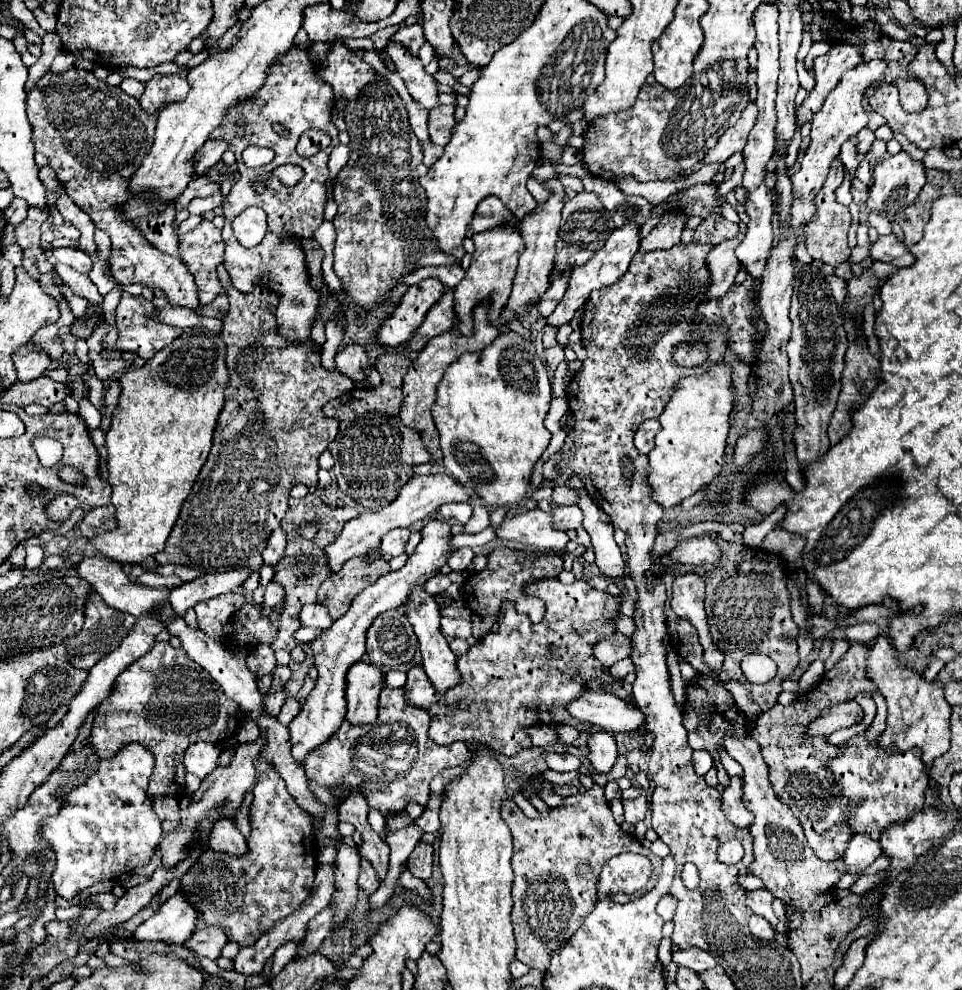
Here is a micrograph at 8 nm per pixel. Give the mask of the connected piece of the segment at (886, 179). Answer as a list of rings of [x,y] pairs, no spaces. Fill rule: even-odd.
[[[901,150],[899,154],[877,162],[877,166],[873,170],[873,184],[869,186],[867,206],[871,212],[879,212],[889,222],[893,222],[899,212],[903,212],[907,206],[911,206],[915,202],[923,184],[925,184],[925,166]]]

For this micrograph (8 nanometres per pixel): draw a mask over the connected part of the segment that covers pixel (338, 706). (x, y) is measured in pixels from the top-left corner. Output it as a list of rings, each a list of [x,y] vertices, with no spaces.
[[[431,520],[429,524],[425,524],[423,538],[421,538],[419,546],[415,548],[415,552],[409,556],[407,564],[401,570],[395,570],[395,572],[391,570],[387,576],[381,576],[375,584],[371,584],[359,596],[355,596],[355,600],[351,602],[351,608],[345,612],[345,616],[335,620],[333,626],[329,630],[325,630],[311,644],[315,668],[319,670],[319,678],[317,678],[315,688],[307,696],[299,716],[295,716],[295,720],[289,724],[291,754],[299,764],[303,764],[305,756],[311,750],[315,750],[319,744],[329,740],[329,736],[345,720],[345,704],[347,704],[345,702],[345,686],[347,686],[345,674],[365,654],[365,636],[367,636],[367,628],[371,626],[371,620],[375,620],[375,616],[379,616],[391,608],[401,608],[409,600],[409,592],[413,586],[423,586],[431,576],[435,576],[439,572],[439,568],[443,564],[447,564],[447,558],[449,558],[447,548],[451,542],[449,534],[451,534],[451,528],[445,522]]]

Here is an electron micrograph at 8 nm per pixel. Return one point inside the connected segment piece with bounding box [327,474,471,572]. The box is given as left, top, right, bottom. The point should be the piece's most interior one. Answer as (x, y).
(421, 496)

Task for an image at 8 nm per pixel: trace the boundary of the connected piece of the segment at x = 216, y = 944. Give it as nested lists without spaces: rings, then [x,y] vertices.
[[[207,926],[207,928],[195,930],[193,936],[183,946],[191,952],[197,952],[199,956],[215,960],[225,944],[227,944],[227,936],[223,934],[223,930],[217,926]]]

